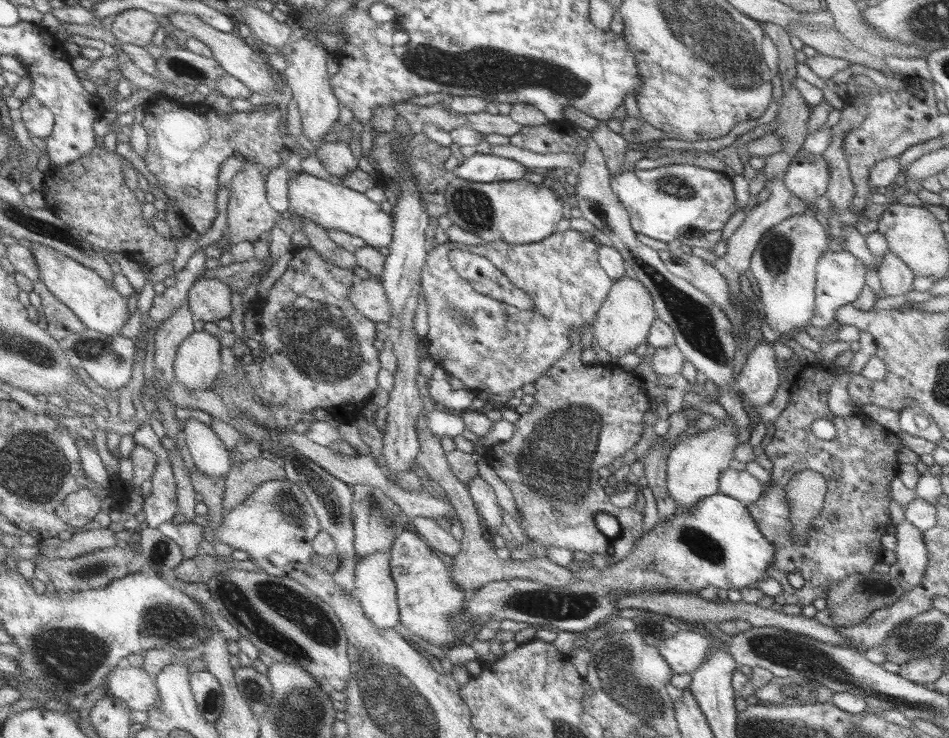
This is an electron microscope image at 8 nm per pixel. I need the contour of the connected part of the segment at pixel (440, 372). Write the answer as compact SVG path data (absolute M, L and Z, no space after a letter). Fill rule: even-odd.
M437 366L436 372L434 372L434 380L430 380L429 390L432 400L437 406L452 410L458 414L462 414L478 397L476 392L470 389L456 390L450 382L452 374L448 373L442 366Z

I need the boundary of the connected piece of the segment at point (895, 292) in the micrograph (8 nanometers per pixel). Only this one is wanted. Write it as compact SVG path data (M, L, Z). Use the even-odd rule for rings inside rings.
M888 251L876 269L885 296L902 296L912 292L915 274L896 255Z

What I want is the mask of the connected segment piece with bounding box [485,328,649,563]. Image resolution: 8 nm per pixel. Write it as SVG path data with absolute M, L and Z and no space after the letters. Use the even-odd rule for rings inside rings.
M571 328L571 342L568 352L560 357L547 372L535 380L536 393L534 404L529 412L520 415L514 422L514 434L508 441L510 454L491 454L485 457L488 462L496 461L496 474L510 488L518 511L522 518L519 522L521 532L525 534L525 545L514 549L512 559L520 561L545 558L546 548L567 548L572 552L600 554L606 560L616 563L628 557L635 547L635 541L643 534L644 497L639 491L635 504L629 507L616 507L610 502L609 495L598 489L598 469L606 467L615 458L623 457L642 436L643 415L649 408L647 387L639 376L623 369L611 370L606 365L585 366L579 361L584 348L580 343L581 332ZM605 512L620 521L621 531L616 538L604 536L596 526L595 514Z

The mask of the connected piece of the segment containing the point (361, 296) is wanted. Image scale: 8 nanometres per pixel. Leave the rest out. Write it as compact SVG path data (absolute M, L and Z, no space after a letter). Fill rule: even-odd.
M374 278L358 279L352 287L350 297L360 312L377 323L390 323L394 319L394 308L383 281L378 282Z

